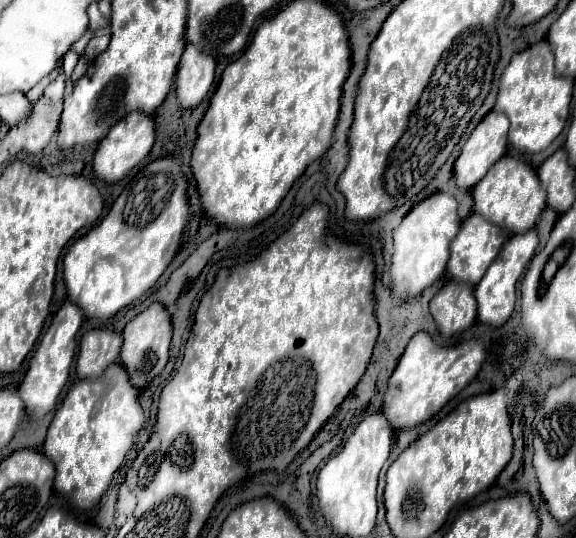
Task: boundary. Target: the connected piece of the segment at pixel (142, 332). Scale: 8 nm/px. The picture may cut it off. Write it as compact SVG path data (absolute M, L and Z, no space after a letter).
M152 303L142 313L138 313L134 319L130 319L122 331L124 345L120 353L120 361L124 367L128 367L128 375L134 387L142 389L146 387L168 363L168 349L172 339L172 323L170 313L162 303Z

